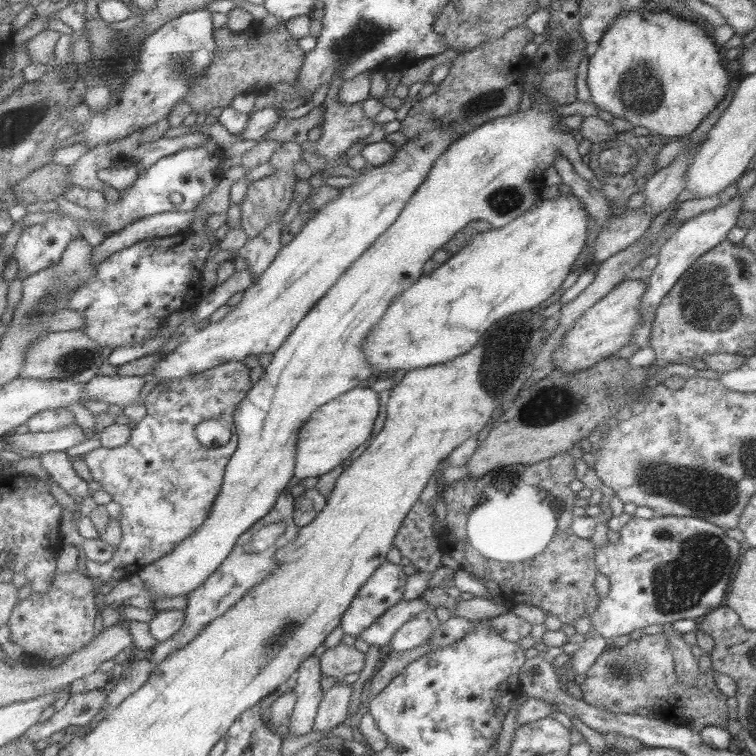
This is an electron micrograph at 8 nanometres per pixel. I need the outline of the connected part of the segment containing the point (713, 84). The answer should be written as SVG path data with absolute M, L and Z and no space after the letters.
M648 4L642 10L632 9L621 12L621 14L617 14L617 18L606 28L605 34L601 36L598 42L596 51L588 57L586 82L591 94L591 103L599 111L608 112L613 117L626 120L633 127L647 128L649 133L657 134L663 138L667 138L667 140L685 137L685 135L689 135L700 125L701 121L723 100L727 90L733 87L731 83L734 74L729 73L724 63L719 59L719 48L720 46L714 42L710 32L704 25L697 25L679 16L673 16L670 11L660 9L651 4Z

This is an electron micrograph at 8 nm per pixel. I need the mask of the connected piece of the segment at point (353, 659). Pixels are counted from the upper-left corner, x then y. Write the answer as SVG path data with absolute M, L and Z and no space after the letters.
M341 644L325 650L321 655L322 674L341 680L351 672L361 672L367 664L365 653L355 645Z

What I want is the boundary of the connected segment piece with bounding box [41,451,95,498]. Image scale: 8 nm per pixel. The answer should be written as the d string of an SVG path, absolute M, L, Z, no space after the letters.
M45 452L41 457L47 472L67 493L82 498L95 494L89 489L87 480L75 470L74 460L67 452Z

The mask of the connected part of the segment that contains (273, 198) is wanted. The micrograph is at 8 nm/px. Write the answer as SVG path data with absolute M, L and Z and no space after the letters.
M285 142L279 150L273 154L271 163L277 169L275 174L265 178L253 181L247 186L246 195L240 205L242 212L241 226L245 229L248 236L252 239L265 232L274 220L280 220L280 217L289 210L293 198L295 198L295 186L299 178L294 173L295 162L302 160L301 153L303 148L299 142Z

